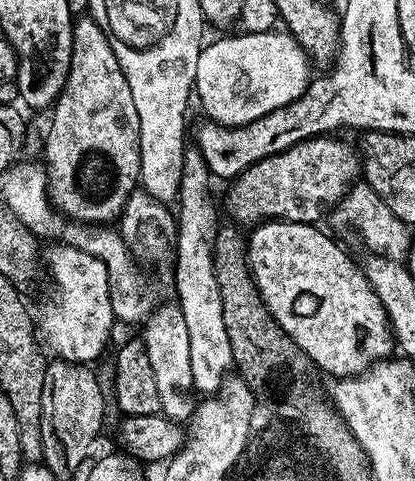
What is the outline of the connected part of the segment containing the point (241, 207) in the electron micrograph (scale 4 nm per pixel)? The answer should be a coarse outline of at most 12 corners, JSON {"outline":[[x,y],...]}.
{"outline":[[302,139],[230,180],[239,223],[316,224],[358,180],[356,148]]}

